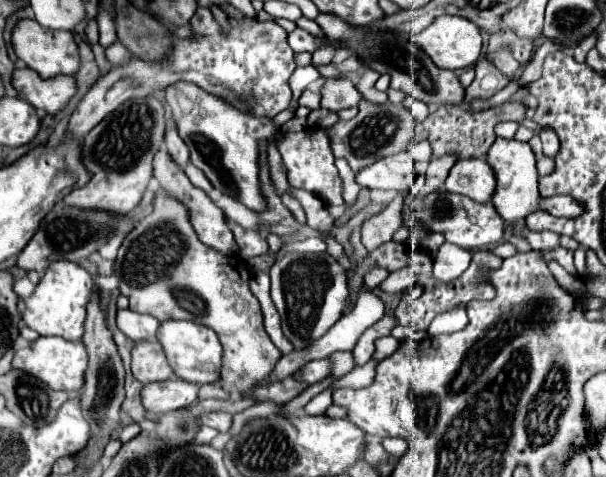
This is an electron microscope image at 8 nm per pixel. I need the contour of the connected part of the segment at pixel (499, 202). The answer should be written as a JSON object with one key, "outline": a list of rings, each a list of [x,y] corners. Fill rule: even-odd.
{"outline":[[[498,137],[490,151],[488,151],[488,165],[496,173],[496,189],[492,203],[498,211],[498,215],[506,223],[514,223],[518,219],[524,219],[534,209],[548,209],[548,213],[556,217],[575,218],[582,215],[582,207],[572,197],[550,197],[542,199],[538,193],[538,173],[536,173],[536,157],[528,143],[516,141],[516,139],[502,139]]]}

